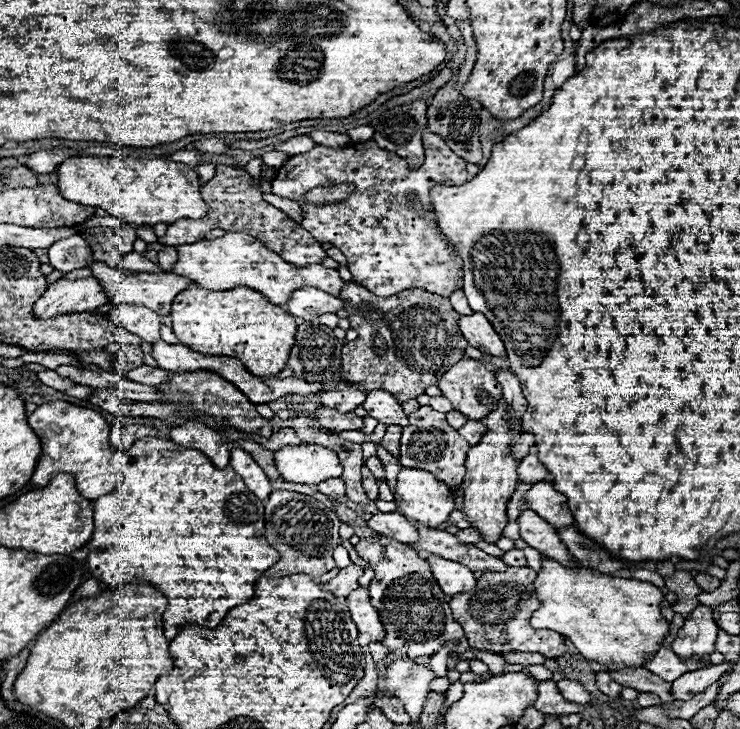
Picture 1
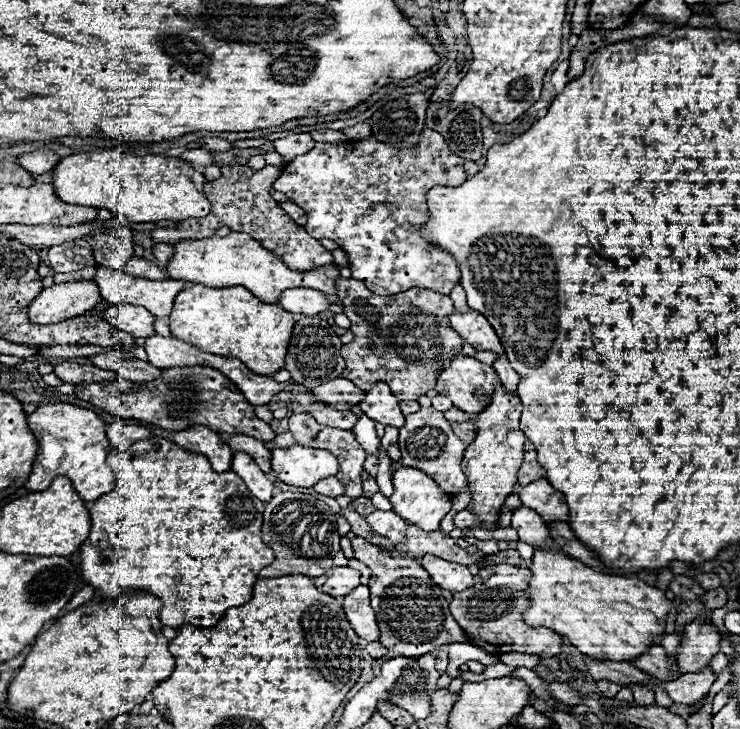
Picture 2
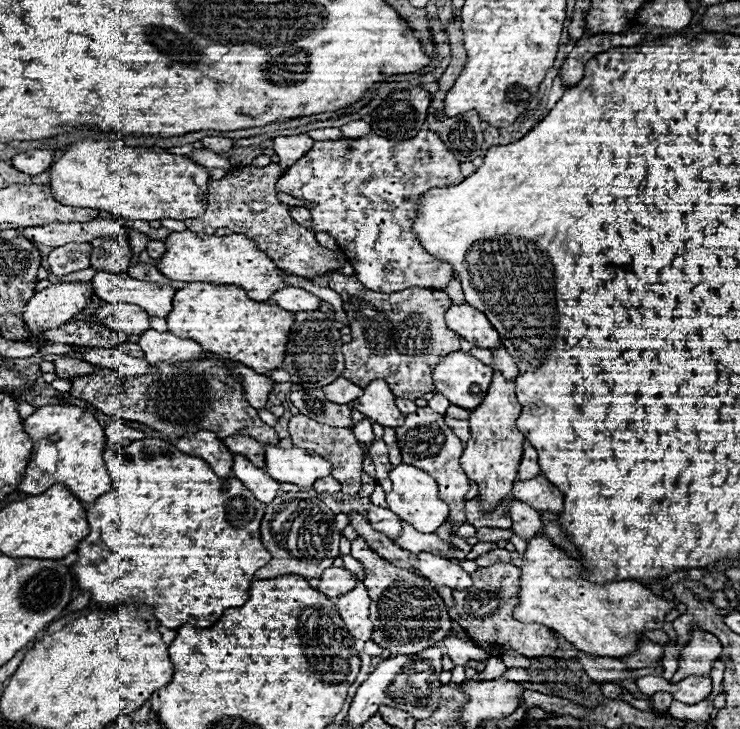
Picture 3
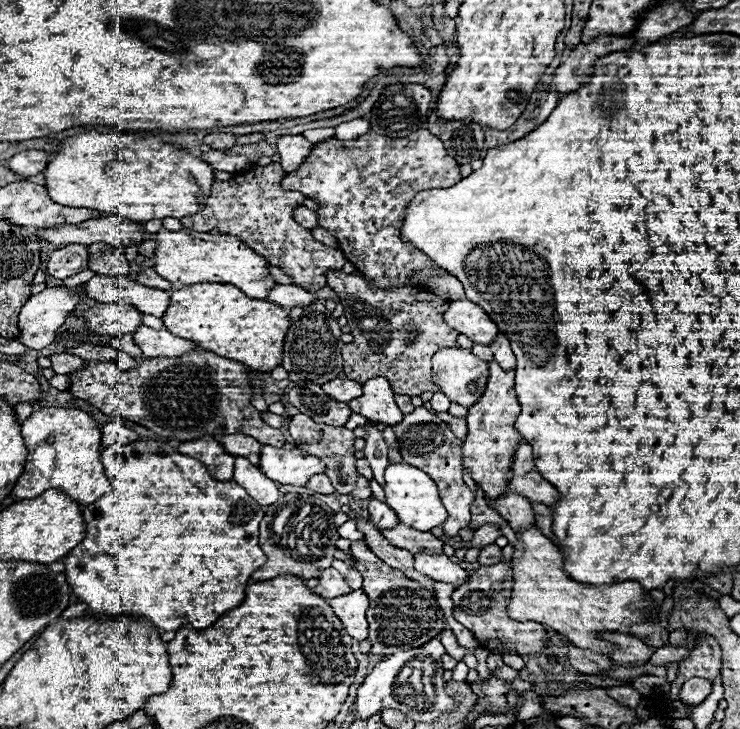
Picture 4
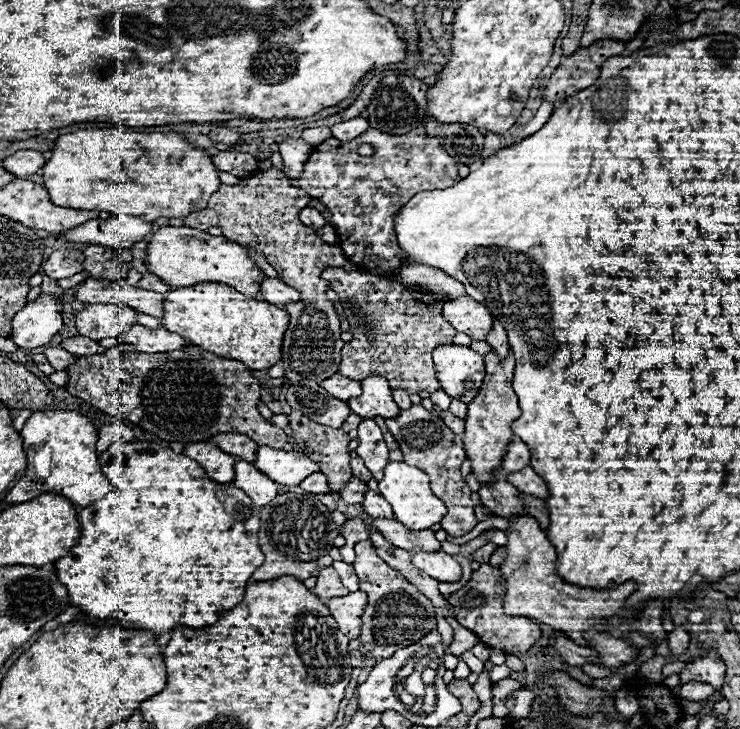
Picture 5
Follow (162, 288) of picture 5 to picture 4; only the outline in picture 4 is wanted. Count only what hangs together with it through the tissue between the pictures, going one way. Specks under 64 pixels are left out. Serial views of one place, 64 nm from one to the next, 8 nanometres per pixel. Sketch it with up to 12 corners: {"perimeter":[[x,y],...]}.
{"perimeter":[[152,268],[140,270],[136,280],[154,288],[172,288],[172,282]]}

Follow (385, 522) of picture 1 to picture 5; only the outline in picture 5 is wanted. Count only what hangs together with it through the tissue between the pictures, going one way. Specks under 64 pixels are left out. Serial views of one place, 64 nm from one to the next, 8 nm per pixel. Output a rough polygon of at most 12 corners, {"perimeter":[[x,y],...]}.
{"perimeter":[[366,492],[362,508],[370,518],[394,520],[380,494]]}

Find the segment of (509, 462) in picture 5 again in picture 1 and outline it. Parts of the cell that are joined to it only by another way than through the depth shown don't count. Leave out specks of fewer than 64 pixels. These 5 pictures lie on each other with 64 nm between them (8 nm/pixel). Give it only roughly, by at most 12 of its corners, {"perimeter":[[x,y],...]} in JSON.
{"perimeter":[[536,454],[522,458],[520,482],[536,484],[548,478],[548,468]]}

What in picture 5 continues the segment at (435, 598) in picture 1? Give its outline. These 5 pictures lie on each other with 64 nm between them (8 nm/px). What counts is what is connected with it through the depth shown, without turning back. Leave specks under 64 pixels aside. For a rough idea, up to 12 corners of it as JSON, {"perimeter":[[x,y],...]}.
{"perimeter":[[354,546],[368,594],[360,652],[386,658],[436,630],[436,608],[376,556]]}

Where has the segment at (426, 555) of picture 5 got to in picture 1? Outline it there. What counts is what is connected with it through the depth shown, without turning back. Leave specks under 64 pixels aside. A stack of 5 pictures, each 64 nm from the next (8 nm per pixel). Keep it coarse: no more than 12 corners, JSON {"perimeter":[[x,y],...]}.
{"perimeter":[[430,554],[426,560],[448,596],[470,592],[466,566]]}

